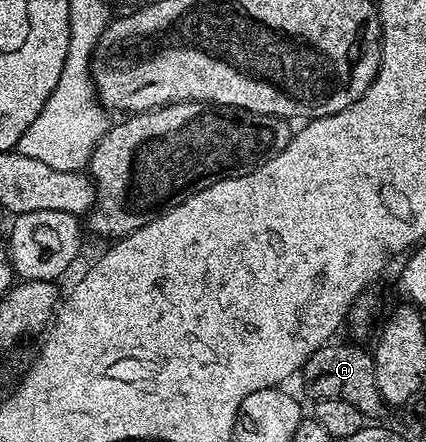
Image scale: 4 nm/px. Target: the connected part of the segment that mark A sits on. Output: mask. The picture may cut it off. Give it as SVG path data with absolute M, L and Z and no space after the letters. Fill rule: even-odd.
M328 344L313 352L303 365L301 379L312 394L312 399L328 398L329 400L345 400L345 404L353 404L365 416L375 414L384 409L385 403L377 388L375 360L359 346L335 346Z

